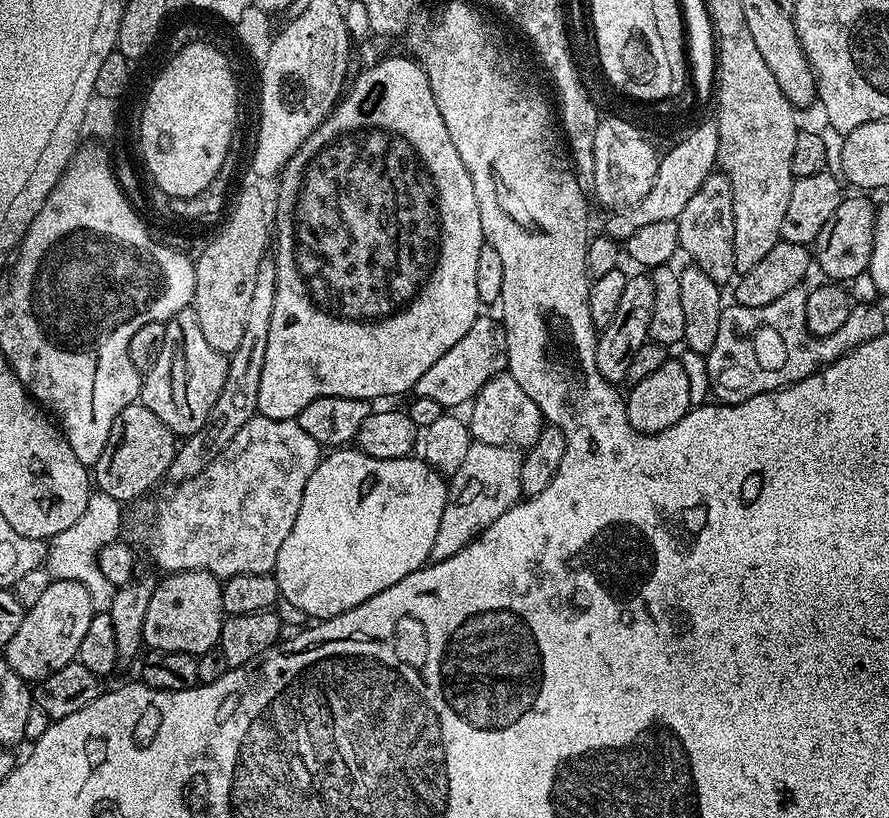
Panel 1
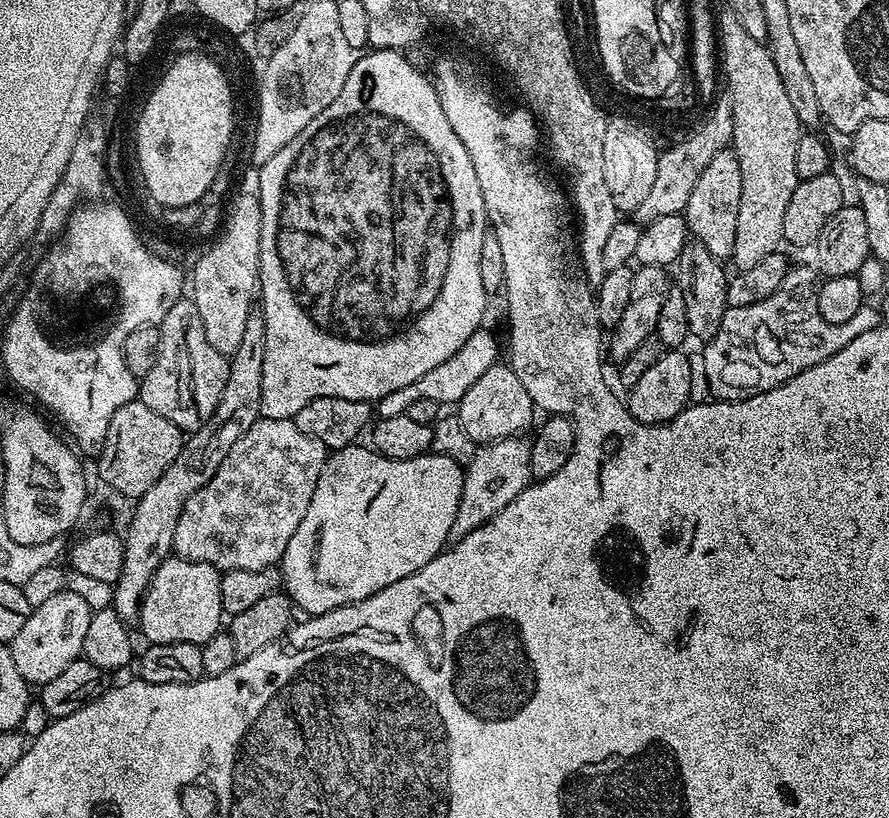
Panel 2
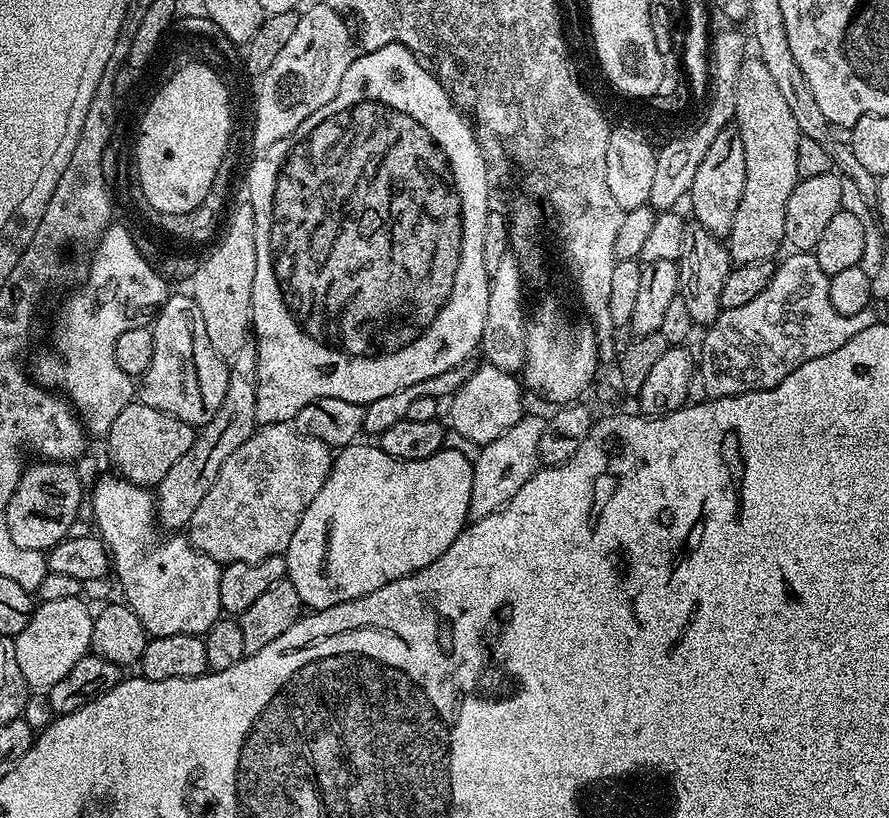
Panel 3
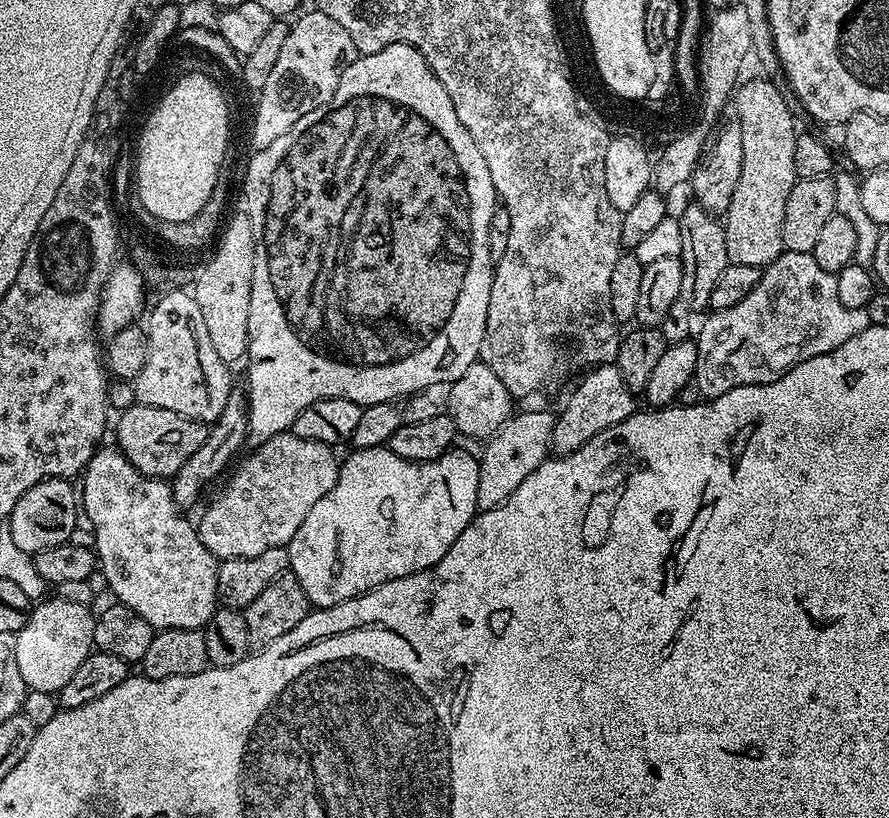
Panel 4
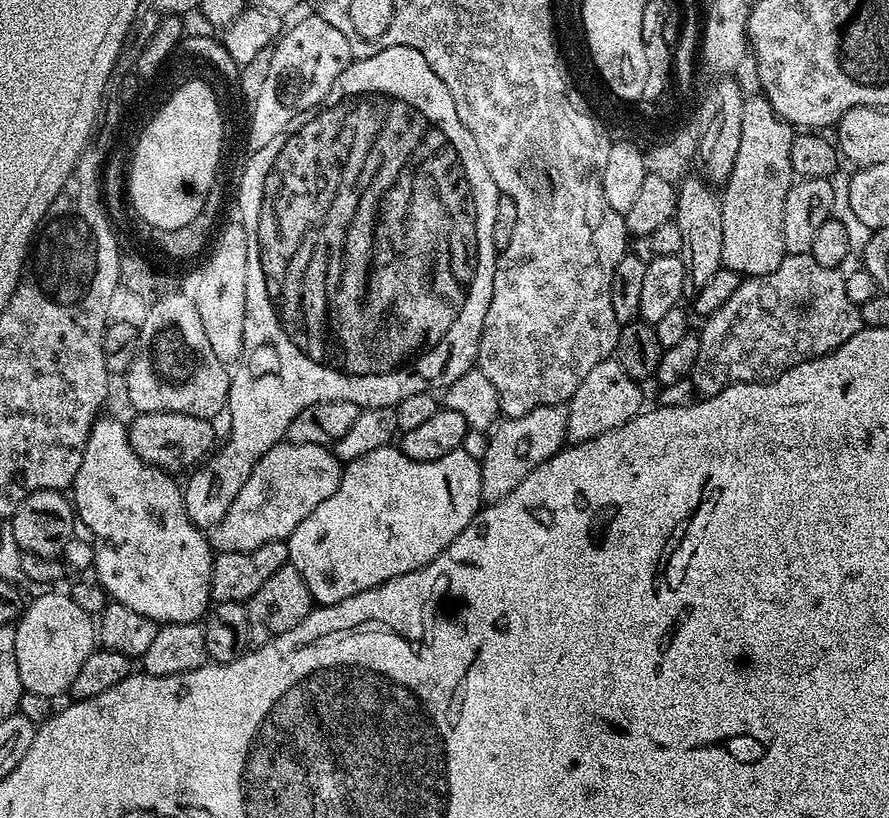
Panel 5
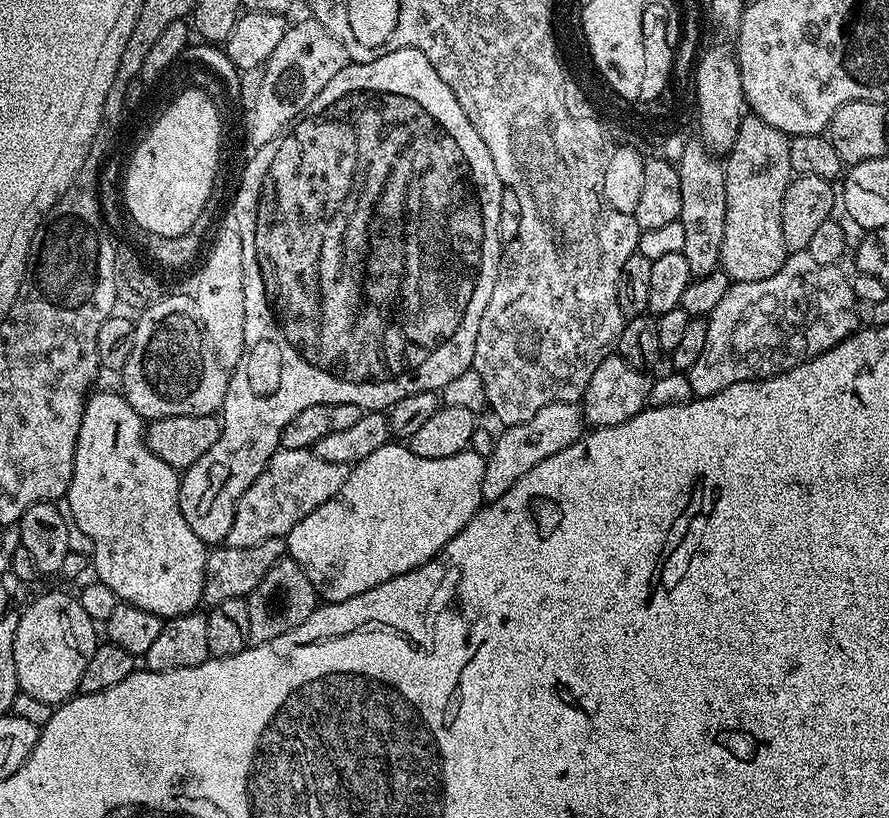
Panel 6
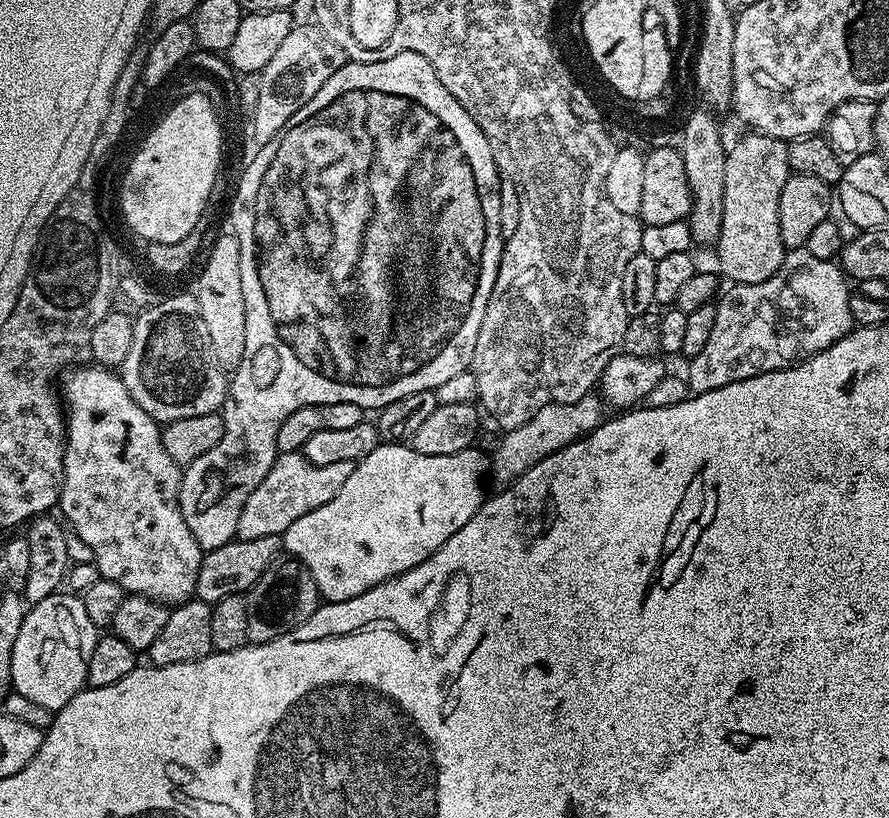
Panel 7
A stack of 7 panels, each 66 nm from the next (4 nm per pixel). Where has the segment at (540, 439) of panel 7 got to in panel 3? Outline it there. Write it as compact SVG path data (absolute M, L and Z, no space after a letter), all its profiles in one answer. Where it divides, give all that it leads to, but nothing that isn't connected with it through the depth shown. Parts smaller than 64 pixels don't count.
M526 414L502 438L494 438L494 442L483 445L480 452L474 456L472 466L472 489L470 490L469 517L479 518L494 514L499 508L504 507L526 486L526 482L537 472L540 464L538 444L542 442L544 433L545 417Z

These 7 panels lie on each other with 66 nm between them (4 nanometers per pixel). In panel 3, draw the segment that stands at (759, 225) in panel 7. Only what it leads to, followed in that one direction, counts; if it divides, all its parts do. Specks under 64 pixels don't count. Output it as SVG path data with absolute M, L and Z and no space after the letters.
M759 58L745 59L740 68L735 123L742 134L742 150L746 150L746 186L726 243L733 265L738 265L772 260L780 244L782 248L786 202L798 179L800 130L773 75Z

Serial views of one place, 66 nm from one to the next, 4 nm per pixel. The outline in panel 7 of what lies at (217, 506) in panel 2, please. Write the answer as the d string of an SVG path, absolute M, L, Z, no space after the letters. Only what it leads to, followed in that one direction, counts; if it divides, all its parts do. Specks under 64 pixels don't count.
M303 451L282 452L277 455L274 466L270 466L270 474L258 482L254 494L246 498L242 506L242 515L238 518L236 539L266 538L267 536L283 537L287 528L302 514L310 514L310 510L318 510L318 506L330 502L346 478L352 473L350 462L334 462L330 466L314 466L305 457Z

